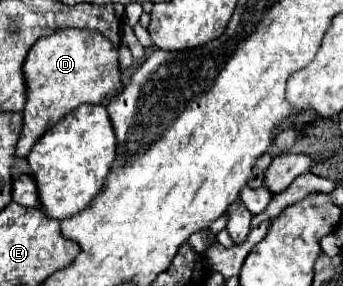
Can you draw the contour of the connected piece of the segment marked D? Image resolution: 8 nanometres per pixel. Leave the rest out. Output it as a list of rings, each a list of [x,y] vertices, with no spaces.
[[[62,28],[36,40],[24,62],[28,102],[22,110],[24,128],[16,144],[16,154],[26,158],[42,134],[52,128],[66,112],[88,102],[102,104],[108,96],[118,96],[124,88],[120,68],[120,46],[90,28]]]

